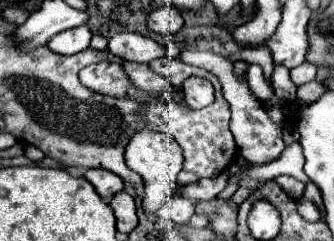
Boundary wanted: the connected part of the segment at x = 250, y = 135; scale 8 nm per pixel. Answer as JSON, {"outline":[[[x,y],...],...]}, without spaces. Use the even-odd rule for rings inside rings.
{"outline":[[[184,51],[182,61],[188,63],[188,65],[196,65],[196,67],[202,67],[202,69],[214,73],[218,77],[218,81],[222,83],[224,99],[230,103],[230,111],[232,111],[230,131],[232,131],[232,135],[236,139],[236,147],[238,147],[240,157],[244,157],[244,161],[250,167],[264,165],[264,163],[270,163],[270,161],[278,159],[280,153],[286,147],[284,139],[282,139],[282,127],[276,125],[268,117],[268,113],[262,107],[262,103],[252,97],[246,79],[240,79],[240,75],[234,73],[234,61],[230,57],[220,55],[220,53],[204,53],[204,51]]]}

